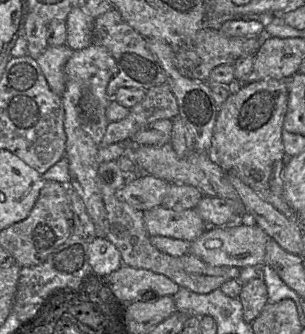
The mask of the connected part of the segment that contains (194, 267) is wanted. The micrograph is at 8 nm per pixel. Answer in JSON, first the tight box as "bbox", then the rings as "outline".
{"bbox":[97,160,242,294],"outline":[[[116,160],[103,162],[97,169],[98,187],[101,191],[107,216],[107,234],[105,239],[120,252],[123,265],[150,270],[162,274],[174,281],[180,288],[186,288],[198,294],[208,294],[229,280],[238,280],[242,268],[234,266],[210,265],[190,253],[174,257],[155,248],[146,231],[143,213],[119,198],[119,191],[127,182],[126,174],[121,171]]]}

